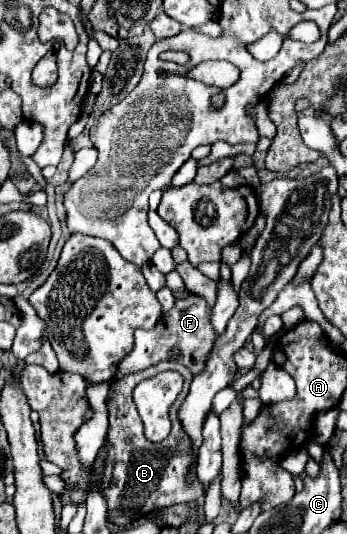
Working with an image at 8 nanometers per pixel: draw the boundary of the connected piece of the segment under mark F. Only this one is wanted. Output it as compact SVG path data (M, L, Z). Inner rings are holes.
M188 295L184 299L176 299L174 309L170 313L166 313L166 317L160 317L158 325L152 331L136 333L134 349L122 359L122 365L118 365L116 379L120 379L122 375L128 375L128 373L142 371L150 365L156 365L158 361L170 359L168 351L172 347L178 347L182 351L178 361L196 375L204 369L212 345L214 345L214 329L210 329L210 311L206 309L206 301L202 301L202 297L198 297L198 295Z

